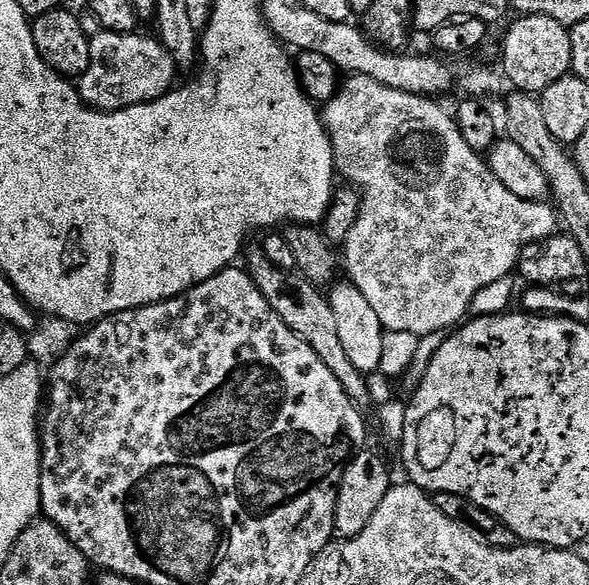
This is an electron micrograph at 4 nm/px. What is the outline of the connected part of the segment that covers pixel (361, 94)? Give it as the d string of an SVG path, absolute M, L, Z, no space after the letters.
M352 75L341 84L334 99L330 99L322 109L324 125L332 140L336 172L345 182L351 183L359 189L361 195L358 223L354 223L354 231L350 231L350 235L342 246L342 257L346 262L346 267L348 263L347 280L358 291L362 291L362 295L366 295L366 303L370 303L370 307L374 307L378 319L387 332L406 331L418 338L459 326L468 317L471 300L478 291L489 286L490 283L497 282L498 279L509 276L519 266L520 257L528 245L535 245L537 242L546 240L558 229L557 210L551 204L548 206L548 203L544 201L518 199L518 195L514 195L514 191L506 191L506 187L502 187L502 183L489 169L487 160L481 154L476 153L470 147L470 143L466 143L466 139L462 139L453 114L449 110L447 113L442 106L436 104L440 103L422 97L418 93L398 91L394 87L386 87L369 77Z

